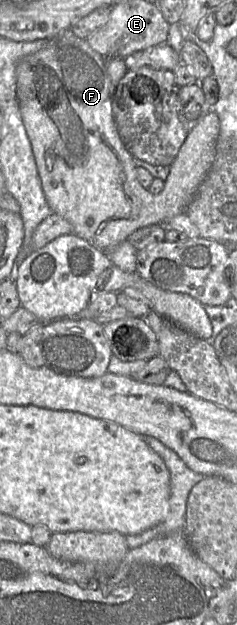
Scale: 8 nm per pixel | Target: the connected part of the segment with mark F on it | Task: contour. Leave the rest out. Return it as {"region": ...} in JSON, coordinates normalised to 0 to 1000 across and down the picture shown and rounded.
{"region":[[[283,46],[257,54],[207,62],[186,77],[139,86],[101,90],[68,104],[68,152],[76,170],[110,214],[131,230],[194,322],[224,341],[253,344],[295,357],[308,374],[359,382],[388,394],[435,403],[481,398],[498,390],[536,384],[540,378],[578,366],[650,358],[692,358],[743,344],[785,341],[789,331],[814,320],[844,296],[895,267],[911,246],[911,230],[928,216],[928,194],[920,184],[907,178],[882,178],[882,181],[806,210],[793,211],[743,253],[717,264],[717,275],[692,290],[684,306],[646,312],[624,306],[624,302],[608,301],[582,291],[570,278],[574,266],[561,261],[561,250],[527,237],[502,219],[468,174],[473,150],[477,141],[447,110],[447,93],[388,78],[367,69],[363,61],[346,62],[325,59],[295,46]]]}

